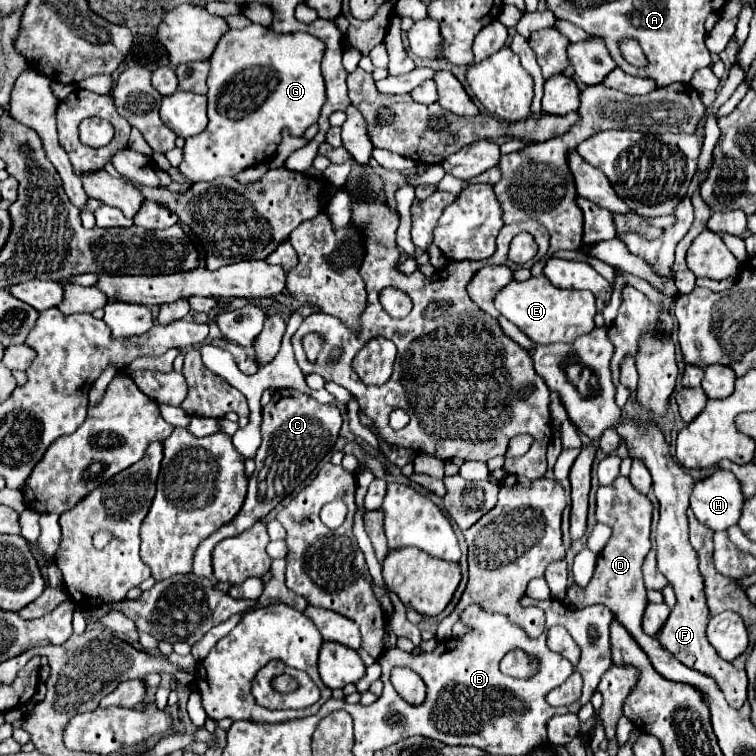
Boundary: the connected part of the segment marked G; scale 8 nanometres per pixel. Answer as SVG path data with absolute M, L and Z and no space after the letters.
M248 25L246 29L230 29L216 51L210 57L208 75L208 127L204 133L186 139L184 159L180 173L192 183L214 181L222 175L236 175L246 167L266 163L274 157L282 131L288 129L292 137L302 137L304 131L318 121L320 107L324 105L324 77L320 73L320 61L324 55L324 43L308 33L280 35L270 27Z

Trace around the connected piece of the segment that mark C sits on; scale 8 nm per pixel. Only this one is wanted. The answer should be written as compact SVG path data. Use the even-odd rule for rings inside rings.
M278 389L272 395L272 401L262 407L262 443L256 453L256 469L248 481L248 495L242 511L234 517L232 523L220 527L214 535L204 539L196 549L192 572L199 577L213 575L212 549L218 541L226 537L236 537L250 529L256 521L266 517L288 493L292 493L318 465L318 461L334 447L342 417L336 405L322 405L316 399L296 391L296 389Z

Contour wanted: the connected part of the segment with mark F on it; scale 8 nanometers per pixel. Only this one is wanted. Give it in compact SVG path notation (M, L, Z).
M622 417L616 431L628 443L632 457L640 457L652 473L654 493L660 501L660 521L658 521L658 533L656 533L658 569L662 571L662 575L668 579L668 583L674 587L674 593L676 593L676 605L672 607L670 617L666 619L664 629L660 631L660 635L656 639L670 655L680 659L680 663L684 663L686 667L714 677L716 683L720 685L726 701L732 707L742 707L742 703L746 701L746 687L748 687L746 671L736 669L732 663L720 659L718 653L714 651L714 647L706 639L706 625L710 619L710 611L706 605L704 579L698 571L698 553L692 549L692 545L688 541L688 519L686 519L690 493L692 493L696 481L688 475L688 471L682 465L678 465L672 459L670 447L664 441L664 435L656 427L646 429L648 423L644 423L644 421L640 421L642 427L638 427L638 425L634 425L634 421L640 421L640 419L638 417L630 417L630 419Z

